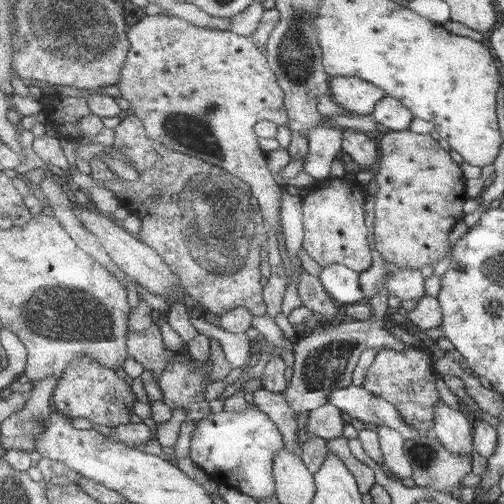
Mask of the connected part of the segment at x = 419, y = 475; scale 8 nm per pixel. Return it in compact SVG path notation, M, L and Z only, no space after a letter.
M422 434L405 441L405 454L413 465L413 480L419 487L433 487L443 493L452 494L456 488L460 489L463 476L467 476L473 468L472 455L459 456L447 450L434 434Z

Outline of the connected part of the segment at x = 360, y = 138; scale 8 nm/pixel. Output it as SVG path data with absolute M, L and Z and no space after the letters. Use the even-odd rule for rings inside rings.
M352 129L341 130L343 141L342 146L345 153L350 155L353 162L358 164L362 170L376 170L379 165L377 144L359 131Z

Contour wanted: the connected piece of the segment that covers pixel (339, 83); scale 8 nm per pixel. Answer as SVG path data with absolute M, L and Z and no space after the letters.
M333 77L329 96L338 106L357 115L374 115L386 90L359 78Z

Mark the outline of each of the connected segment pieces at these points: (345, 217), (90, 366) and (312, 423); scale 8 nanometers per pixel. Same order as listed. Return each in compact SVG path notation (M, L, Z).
M342 177L324 180L318 188L307 193L304 202L304 250L323 269L334 264L344 264L360 273L373 266L373 254L369 246L369 228L365 222L367 195L356 179Z
M87 355L76 358L67 368L53 395L53 407L70 419L87 418L93 425L103 424L112 430L131 424L133 406L137 396L115 370L103 366Z
M329 402L309 412L309 422L303 436L317 435L329 441L341 438L344 428L343 411Z

